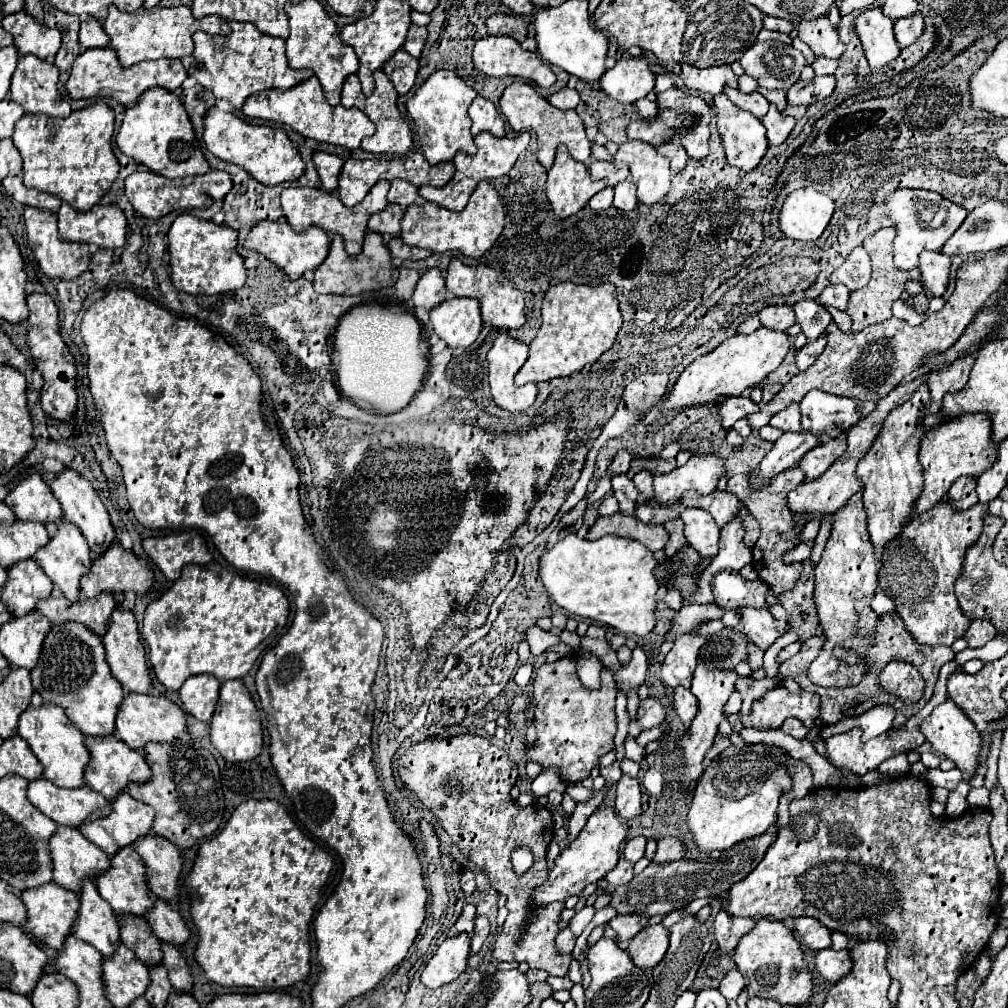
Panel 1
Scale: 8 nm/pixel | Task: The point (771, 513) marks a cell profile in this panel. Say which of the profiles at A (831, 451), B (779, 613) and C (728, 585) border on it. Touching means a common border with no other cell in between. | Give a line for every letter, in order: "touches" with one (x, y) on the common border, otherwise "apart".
A: touches (802, 471)
B: touches (773, 593)
C: touches (764, 581)

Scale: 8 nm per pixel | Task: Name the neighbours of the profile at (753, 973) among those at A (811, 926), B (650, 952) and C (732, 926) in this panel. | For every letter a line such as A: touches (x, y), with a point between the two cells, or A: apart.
A: touches (797, 939)
B: apart
C: touches (744, 934)

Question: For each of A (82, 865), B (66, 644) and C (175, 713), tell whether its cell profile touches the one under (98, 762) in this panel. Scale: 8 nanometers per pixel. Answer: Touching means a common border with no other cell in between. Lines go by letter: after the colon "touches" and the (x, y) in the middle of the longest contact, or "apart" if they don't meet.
A: apart
B: touches (99, 736)
C: touches (125, 743)

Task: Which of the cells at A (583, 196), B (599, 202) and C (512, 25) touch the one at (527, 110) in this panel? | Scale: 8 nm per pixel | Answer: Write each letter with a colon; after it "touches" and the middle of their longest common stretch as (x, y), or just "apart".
A: touches (567, 152)
B: apart
C: apart

